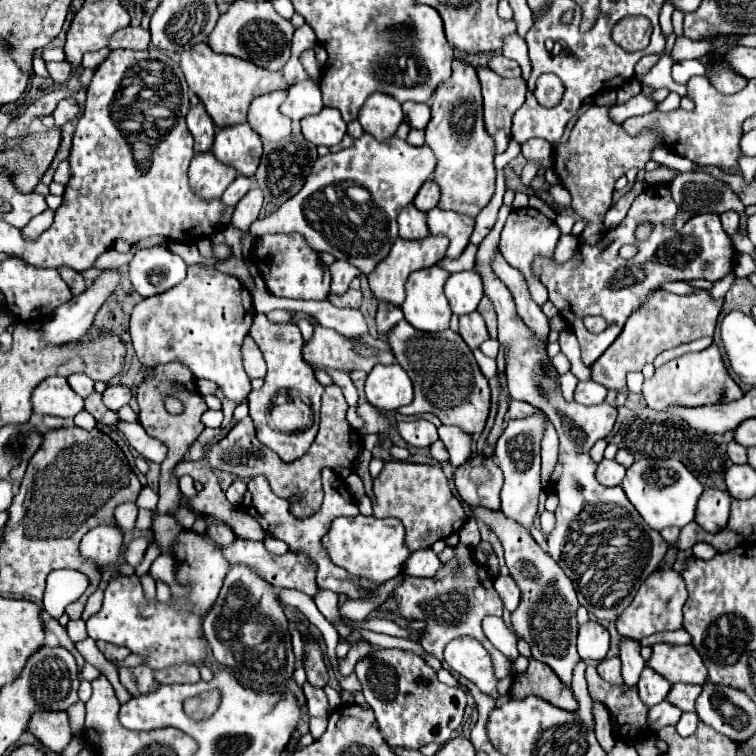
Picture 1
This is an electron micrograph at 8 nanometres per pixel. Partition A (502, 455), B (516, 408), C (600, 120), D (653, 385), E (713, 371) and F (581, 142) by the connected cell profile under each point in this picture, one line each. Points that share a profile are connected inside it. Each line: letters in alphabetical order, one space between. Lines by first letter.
A
B
C F
D E

